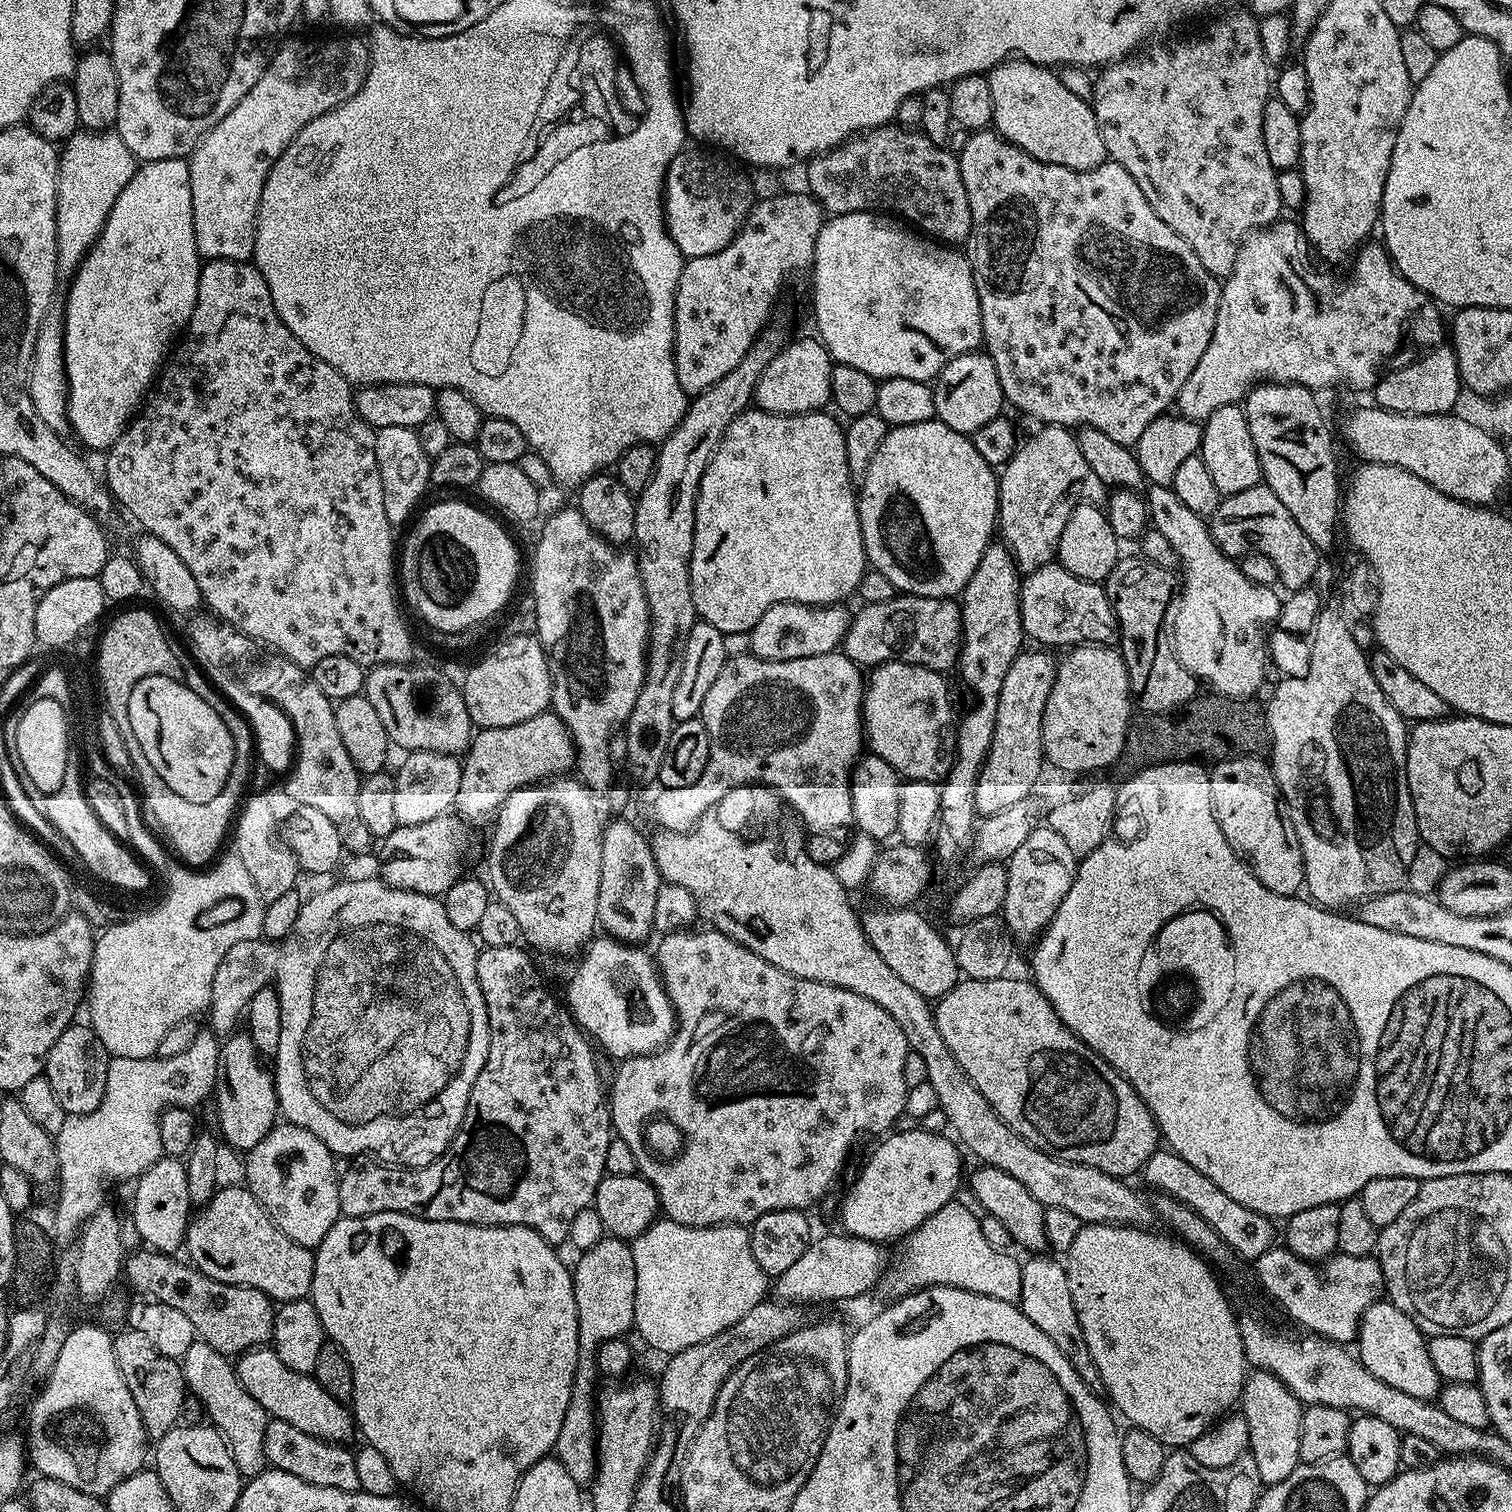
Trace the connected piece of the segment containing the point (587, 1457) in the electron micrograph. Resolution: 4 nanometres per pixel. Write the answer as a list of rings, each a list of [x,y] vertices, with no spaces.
[[[605,1235],[594,1246],[579,1253],[580,1261],[571,1269],[574,1286],[574,1302],[578,1310],[578,1366],[574,1370],[574,1386],[570,1390],[570,1406],[566,1406],[566,1418],[562,1418],[562,1430],[558,1430],[558,1442],[554,1449],[555,1459],[566,1466],[570,1478],[581,1486],[591,1485],[596,1477],[596,1434],[598,1431],[598,1373],[596,1355],[600,1347],[611,1340],[627,1337],[634,1328],[634,1290],[636,1289],[636,1271],[631,1243],[617,1240],[615,1236]]]

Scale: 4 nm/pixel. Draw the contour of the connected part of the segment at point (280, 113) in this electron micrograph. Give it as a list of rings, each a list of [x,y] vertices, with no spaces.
[[[356,34],[336,36],[333,40],[285,39],[272,53],[272,61],[266,66],[262,78],[250,86],[250,90],[203,138],[196,143],[190,154],[190,190],[192,191],[192,213],[194,214],[194,238],[196,249],[205,261],[252,260],[256,241],[256,215],[260,209],[262,186],[278,162],[278,158],[290,146],[290,142],[314,118],[334,110],[342,102],[354,98],[366,82],[368,73],[368,46]]]

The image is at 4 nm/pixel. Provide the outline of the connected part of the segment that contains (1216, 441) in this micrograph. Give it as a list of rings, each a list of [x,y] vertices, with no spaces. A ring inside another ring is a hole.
[[[1240,404],[1222,406],[1214,410],[1208,420],[1203,421],[1198,454],[1202,462],[1206,462],[1206,470],[1210,470],[1214,486],[1218,486],[1221,497],[1233,496],[1261,483],[1260,463],[1254,450],[1254,438],[1250,438],[1248,420]]]

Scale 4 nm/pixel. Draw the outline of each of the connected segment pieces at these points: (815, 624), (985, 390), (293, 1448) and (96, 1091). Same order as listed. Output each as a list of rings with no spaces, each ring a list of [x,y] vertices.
[[[776,603],[749,632],[751,655],[764,661],[792,661],[835,651],[844,640],[852,616],[843,605]]]
[[[984,350],[967,352],[948,361],[944,369],[934,377],[932,393],[936,419],[950,426],[950,430],[965,434],[971,434],[986,426],[986,422],[1001,415],[1006,408],[1002,382],[998,382],[998,370],[994,370],[994,362]]]
[[[269,1419],[266,1426],[266,1458],[271,1467],[294,1474],[294,1478],[302,1478],[302,1482],[310,1482],[314,1486],[358,1492],[358,1474],[354,1467],[356,1457],[344,1448],[347,1447],[343,1443],[302,1434],[302,1430],[298,1430],[298,1426],[290,1426],[290,1422]]]
[[[73,1022],[66,1030],[62,1030],[58,1042],[50,1046],[50,1054],[42,1073],[54,1089],[62,1110],[70,1116],[90,1114],[92,1110],[98,1110],[102,1094],[106,1094],[106,1070],[110,1059],[95,1030],[87,1023],[80,1023]]]

